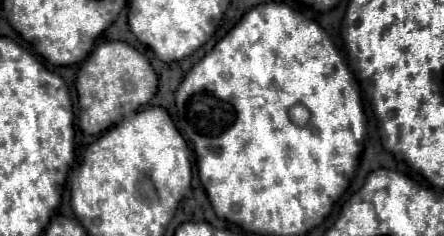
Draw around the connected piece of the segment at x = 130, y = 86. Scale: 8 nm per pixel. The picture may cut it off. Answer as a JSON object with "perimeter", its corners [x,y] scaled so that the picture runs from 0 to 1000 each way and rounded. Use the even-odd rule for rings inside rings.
{"perimeter":[[[227,178],[218,186],[200,246],[182,271],[173,305],[173,398],[178,398],[178,534],[191,568],[223,568],[255,534],[277,483],[304,475],[327,449],[349,381],[354,322],[336,271],[336,254],[309,220],[286,178]]]}

